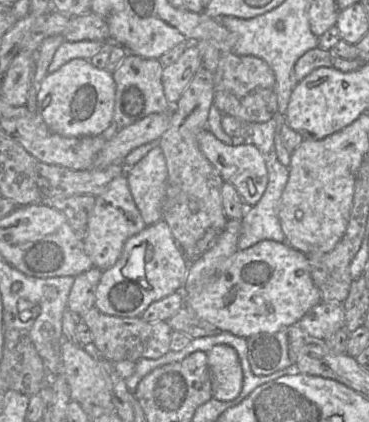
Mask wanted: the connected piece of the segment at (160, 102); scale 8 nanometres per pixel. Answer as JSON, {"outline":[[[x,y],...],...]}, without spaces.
{"outline":[[[127,54],[112,72],[116,85],[113,123],[119,129],[127,127],[150,114],[170,112],[173,104],[168,102],[162,85],[164,66],[156,59]]]}

